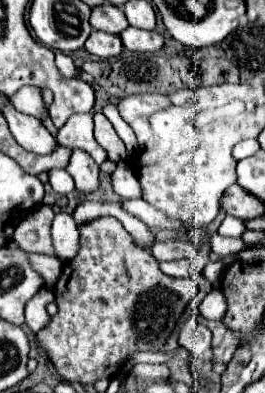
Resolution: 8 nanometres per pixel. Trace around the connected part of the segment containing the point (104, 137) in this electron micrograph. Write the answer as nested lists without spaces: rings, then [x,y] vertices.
[[[101,112],[93,114],[93,118],[95,118],[95,130],[93,130],[95,140],[97,140],[99,146],[107,152],[107,158],[109,158],[111,162],[123,160],[123,158],[125,158],[125,146],[123,146],[121,138],[115,134],[111,122],[109,122]]]

